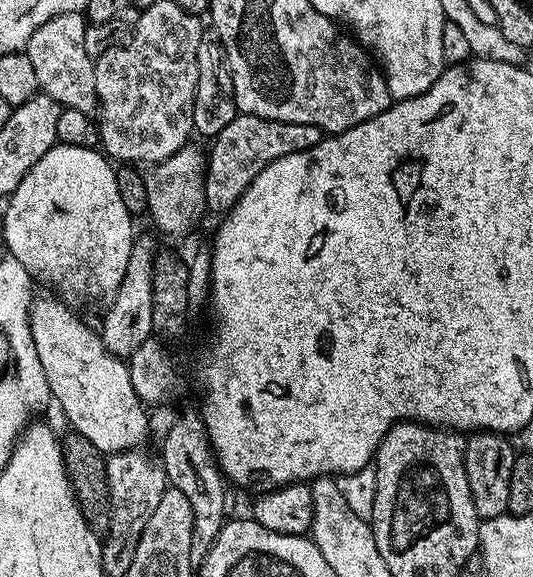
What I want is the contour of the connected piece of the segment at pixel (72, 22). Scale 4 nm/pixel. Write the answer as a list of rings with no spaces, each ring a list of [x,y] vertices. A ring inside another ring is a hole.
[[[67,12],[61,16],[55,16],[50,22],[45,24],[28,39],[26,54],[34,66],[34,74],[38,74],[40,92],[48,96],[51,100],[64,108],[81,108],[84,110],[94,104],[96,96],[96,65],[93,53],[88,53],[88,48],[84,45],[84,24],[86,20],[79,12]]]

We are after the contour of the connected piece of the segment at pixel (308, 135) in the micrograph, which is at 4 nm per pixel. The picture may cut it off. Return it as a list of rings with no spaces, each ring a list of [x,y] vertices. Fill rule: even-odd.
[[[238,114],[211,141],[211,150],[207,153],[207,172],[205,174],[205,202],[207,211],[227,213],[239,200],[248,184],[270,162],[282,158],[291,152],[304,152],[322,139],[320,129],[298,122],[278,122],[257,116]]]

